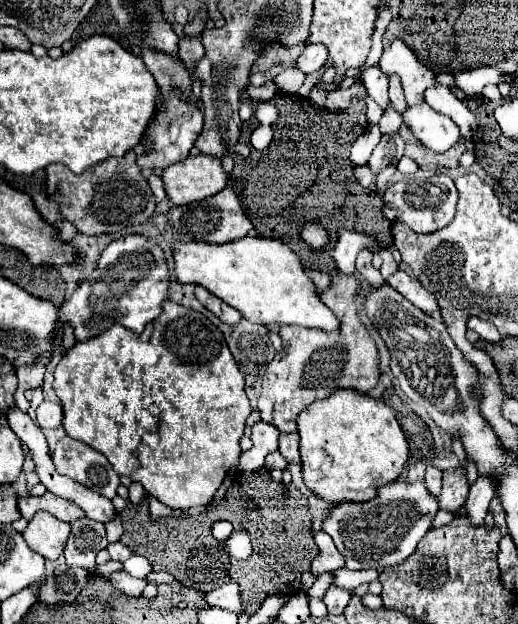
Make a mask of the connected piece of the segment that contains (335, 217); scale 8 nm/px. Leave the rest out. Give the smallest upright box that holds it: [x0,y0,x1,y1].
[231,95,393,275]

